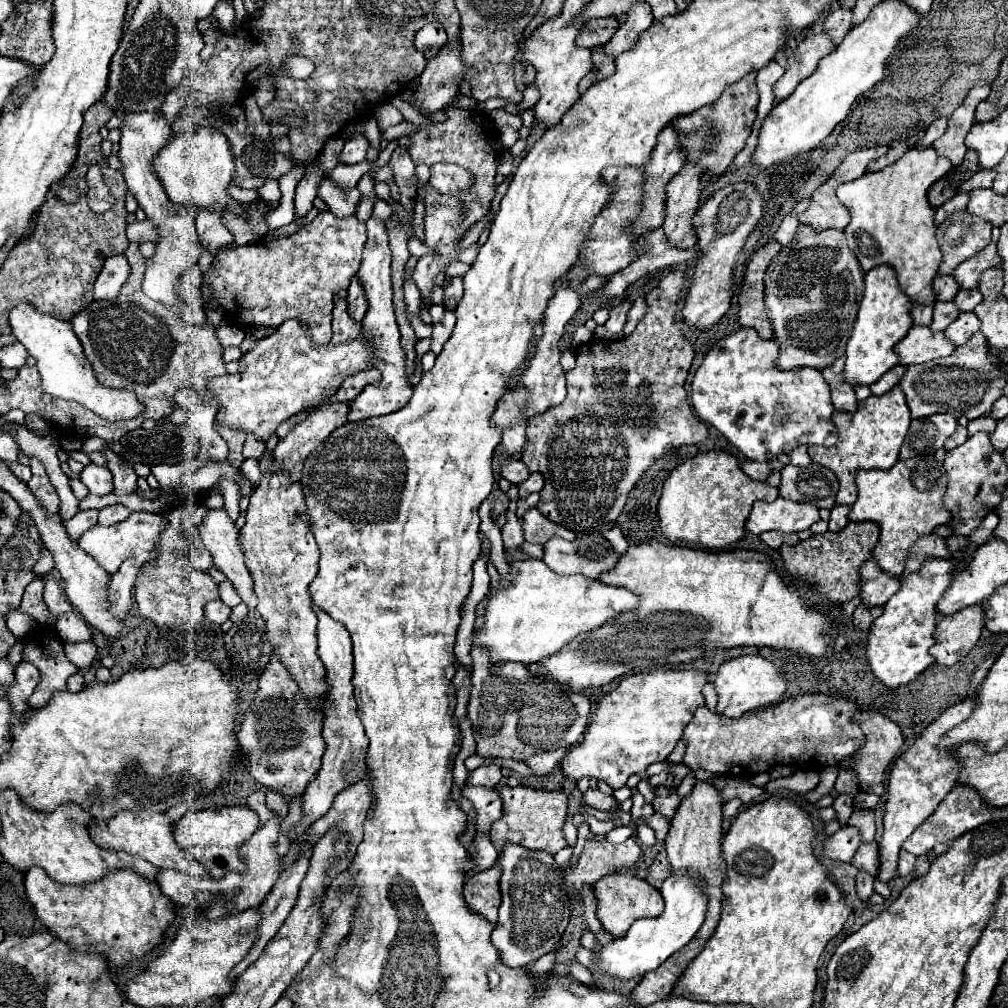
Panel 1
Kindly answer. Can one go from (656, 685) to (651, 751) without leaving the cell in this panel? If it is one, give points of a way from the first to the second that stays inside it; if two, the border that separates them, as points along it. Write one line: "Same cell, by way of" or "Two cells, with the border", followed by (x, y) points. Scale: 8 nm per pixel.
Same cell, by way of (648, 715)

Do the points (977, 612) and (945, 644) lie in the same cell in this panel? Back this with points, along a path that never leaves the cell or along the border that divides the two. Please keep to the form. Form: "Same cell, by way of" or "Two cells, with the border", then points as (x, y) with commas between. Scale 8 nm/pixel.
Same cell, by way of (948, 646)

